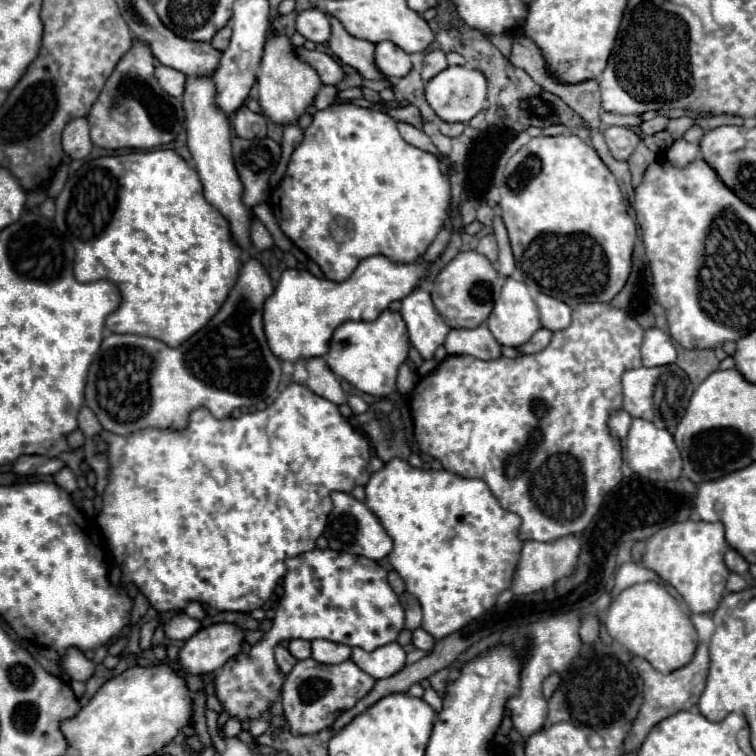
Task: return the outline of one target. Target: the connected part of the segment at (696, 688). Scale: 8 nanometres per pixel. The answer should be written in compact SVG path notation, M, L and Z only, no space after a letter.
M700 644L692 662L688 662L684 668L674 670L670 674L660 674L644 658L638 658L638 656L632 658L632 664L636 666L636 670L644 682L644 698L642 698L642 706L638 710L638 716L632 722L632 728L624 740L624 754L638 750L642 746L644 738L648 736L648 732L652 730L652 726L656 726L656 722L660 722L680 710L690 710L692 706L696 706L700 694L704 692L704 682L708 676L708 646Z

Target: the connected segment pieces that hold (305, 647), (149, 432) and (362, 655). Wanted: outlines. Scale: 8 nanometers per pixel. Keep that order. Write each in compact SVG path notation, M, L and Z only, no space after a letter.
M292 640L292 642L288 644L288 650L290 650L290 654L292 654L296 660L306 660L306 658L312 654L308 640Z
M302 384L286 386L268 408L256 410L256 412L246 412L238 418L226 416L226 418L218 420L206 408L196 408L190 412L188 426L184 430L144 428L144 430L132 432L128 436L118 436L118 434L104 430L104 432L100 432L100 438L108 444L104 454L108 458L110 470L108 470L108 484L104 490L104 506L102 506L102 512L98 514L96 522L104 534L104 540L110 548L114 562L122 570L122 584L132 582L150 600L150 606L158 614L184 610L194 600L204 606L210 606L214 610L220 610L220 612L252 612L252 610L260 608L274 592L278 580L286 574L284 560L288 556L304 554L304 552L316 548L316 540L322 536L328 514L332 512L330 494L332 492L350 494L354 486L366 486L366 482L370 478L368 462L370 462L372 454L370 454L368 440L350 426L350 422L340 414L336 404L320 398L318 394L314 394L310 388L306 388Z
M390 642L386 646L380 646L376 650L372 650L372 652L366 652L362 648L352 648L350 660L358 668L362 668L366 674L380 680L380 678L388 678L388 676L396 674L404 666L406 654L404 654L400 644Z

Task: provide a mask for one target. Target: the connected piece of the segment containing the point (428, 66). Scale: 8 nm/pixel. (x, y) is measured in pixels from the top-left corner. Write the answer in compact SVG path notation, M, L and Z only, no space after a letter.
M432 50L424 56L424 68L422 68L422 80L428 82L432 80L436 74L440 74L442 70L448 68L446 62L446 54L442 50Z

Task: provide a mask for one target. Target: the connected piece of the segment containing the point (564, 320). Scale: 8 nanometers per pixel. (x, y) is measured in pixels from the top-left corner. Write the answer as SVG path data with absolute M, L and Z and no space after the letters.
M538 294L536 304L540 310L540 322L544 328L556 332L556 330L564 330L570 326L572 310L568 304L560 302L552 296L546 296L546 294Z

